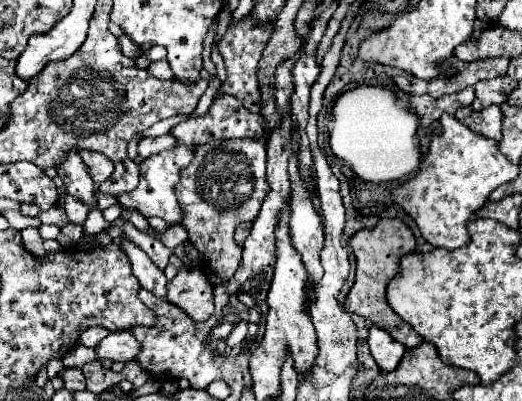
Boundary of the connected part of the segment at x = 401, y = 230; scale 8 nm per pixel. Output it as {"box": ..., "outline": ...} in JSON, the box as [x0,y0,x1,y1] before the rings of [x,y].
{"box":[344,217,422,347],"outline":[[[382,217],[374,229],[360,229],[350,237],[350,247],[356,255],[356,279],[354,285],[350,289],[350,293],[344,299],[344,307],[360,317],[364,317],[366,321],[382,327],[384,331],[388,331],[396,341],[400,341],[406,347],[414,347],[418,343],[422,343],[422,339],[414,333],[414,329],[402,321],[388,305],[386,301],[386,285],[388,281],[398,273],[398,263],[402,255],[408,255],[414,247],[414,235],[412,231],[400,221],[400,219],[388,219]]]}

